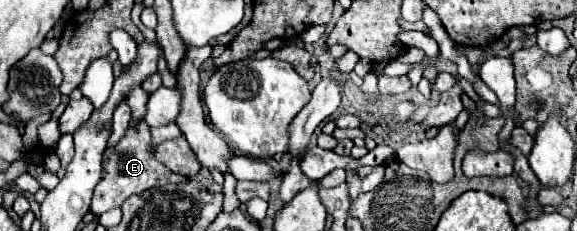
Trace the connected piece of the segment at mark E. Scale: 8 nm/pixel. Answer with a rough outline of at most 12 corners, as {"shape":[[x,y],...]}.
{"shape":[[145,120],[103,152],[91,212],[183,176],[155,158]]}

